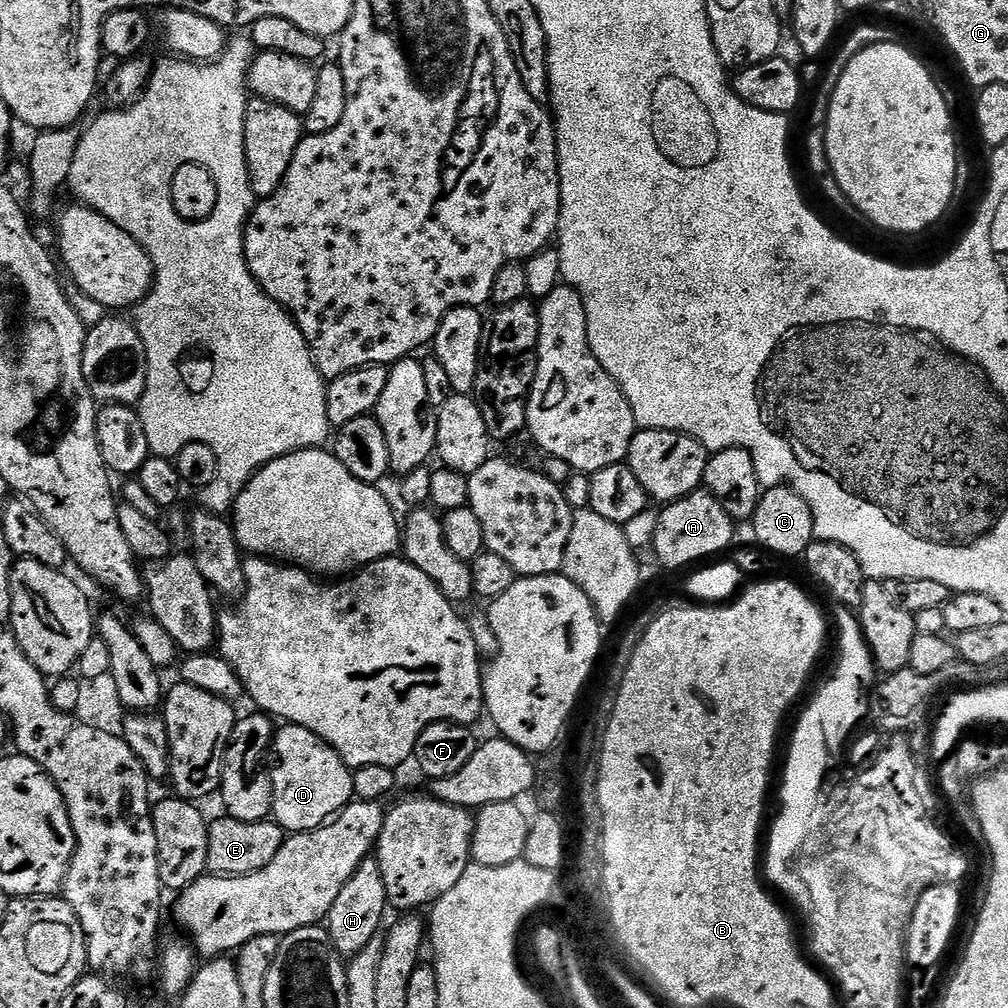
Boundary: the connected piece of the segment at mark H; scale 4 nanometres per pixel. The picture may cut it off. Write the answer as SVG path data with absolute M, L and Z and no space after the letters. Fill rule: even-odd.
M369 858L358 866L358 870L342 886L342 894L334 898L334 906L330 906L326 917L326 927L334 950L342 958L357 956L366 946L370 946L381 935L380 923L384 920L384 911L389 911L386 882L382 882L382 870L379 859Z

